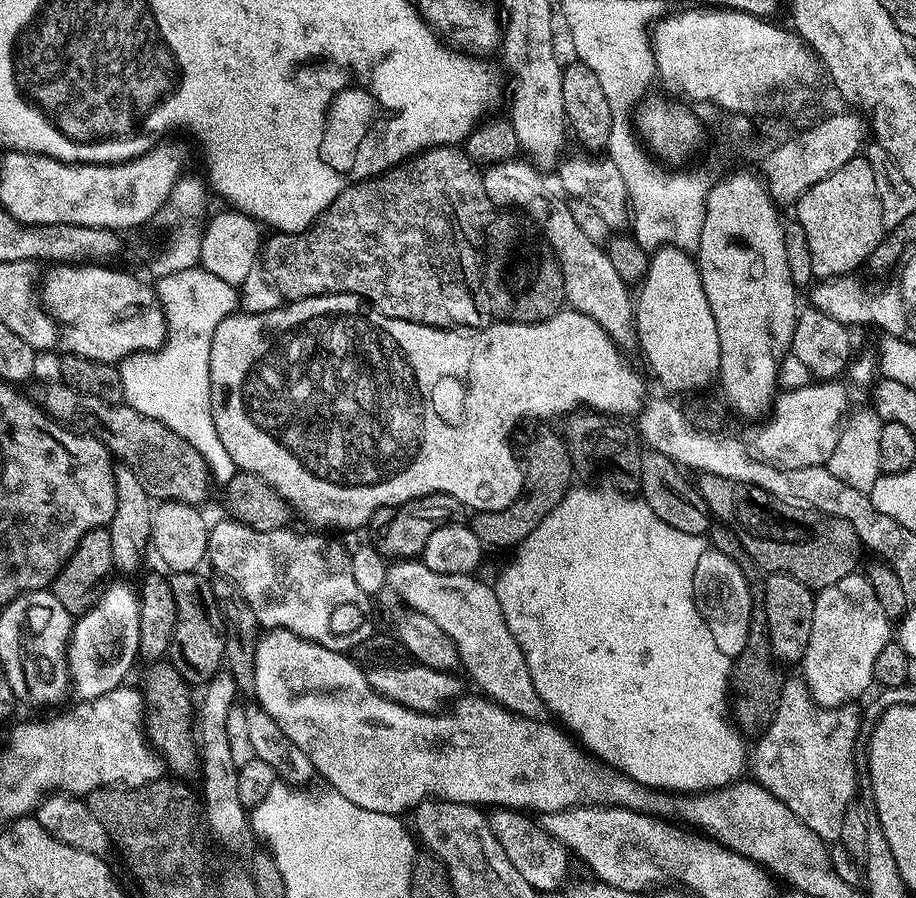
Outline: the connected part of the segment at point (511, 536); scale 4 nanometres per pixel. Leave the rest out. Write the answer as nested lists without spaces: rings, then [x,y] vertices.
[[[558,431],[544,432],[528,444],[528,457],[523,457],[524,490],[509,508],[501,512],[477,512],[470,520],[474,534],[480,539],[485,549],[512,548],[523,544],[524,539],[550,514],[552,504],[560,499],[568,481],[567,442]]]

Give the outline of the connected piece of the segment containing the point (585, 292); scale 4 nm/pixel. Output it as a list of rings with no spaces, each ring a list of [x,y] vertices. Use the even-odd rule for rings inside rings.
[[[561,202],[544,216],[543,239],[552,247],[560,269],[564,274],[564,295],[573,309],[587,316],[593,316],[602,328],[619,345],[633,343],[634,340],[634,300],[628,297],[629,285],[618,278],[618,270],[610,262],[607,251],[597,241],[592,240],[574,223],[567,203]]]

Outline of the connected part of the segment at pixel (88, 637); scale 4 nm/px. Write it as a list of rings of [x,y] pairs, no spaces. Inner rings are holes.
[[[109,583],[101,592],[99,598],[96,599],[96,605],[87,612],[82,613],[81,616],[75,617],[72,626],[72,636],[68,639],[68,678],[70,681],[71,691],[76,691],[76,700],[83,702],[85,700],[97,700],[102,694],[110,694],[110,690],[121,687],[125,683],[124,675],[132,668],[132,663],[137,663],[140,651],[138,650],[138,610],[140,609],[140,598],[135,587],[132,588],[128,584]]]

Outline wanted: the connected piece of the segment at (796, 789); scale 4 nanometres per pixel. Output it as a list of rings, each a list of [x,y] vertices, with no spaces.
[[[789,677],[778,710],[750,756],[753,781],[778,798],[826,844],[839,841],[856,790],[854,754],[862,718],[853,708],[850,704],[835,709],[813,705],[803,679]]]

